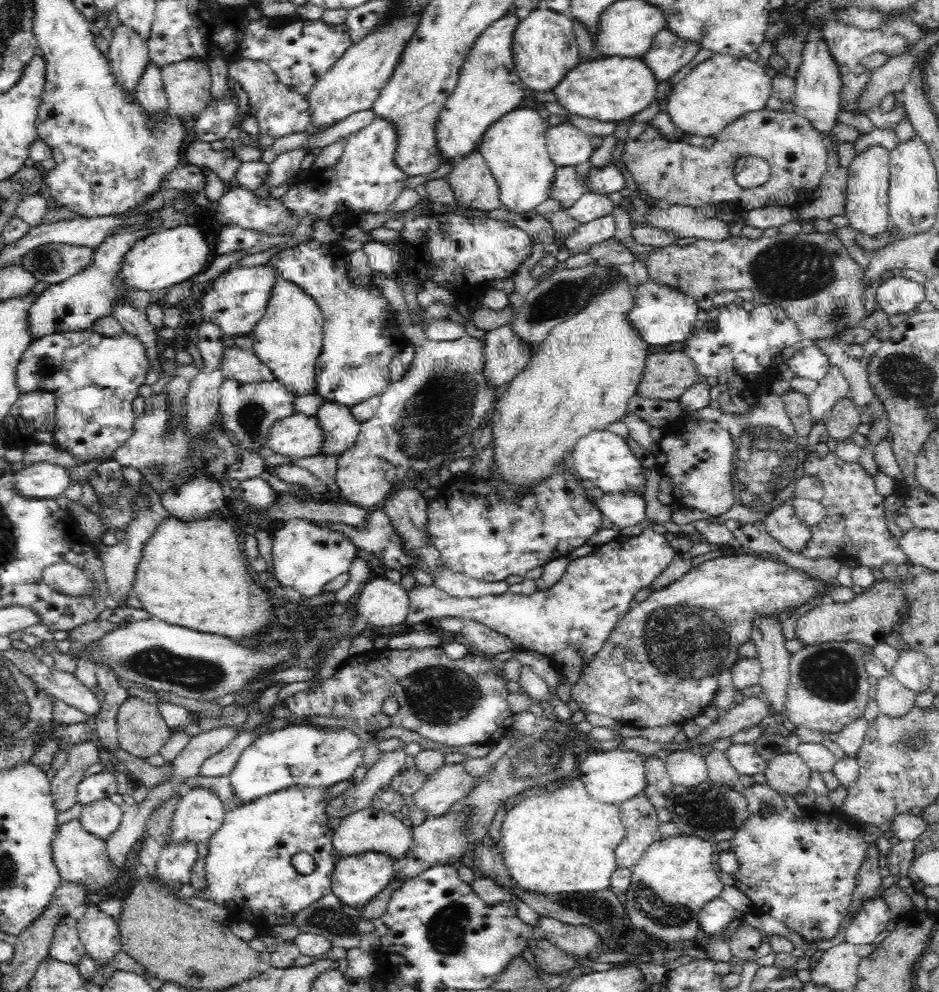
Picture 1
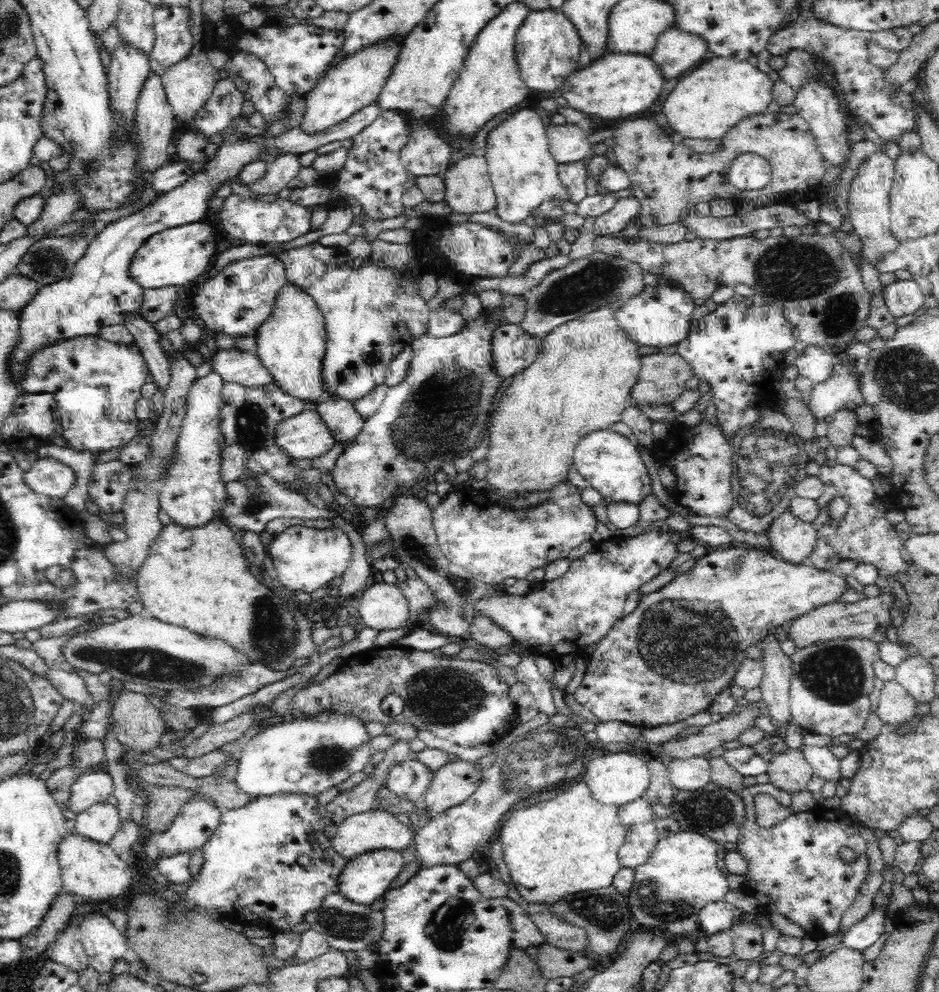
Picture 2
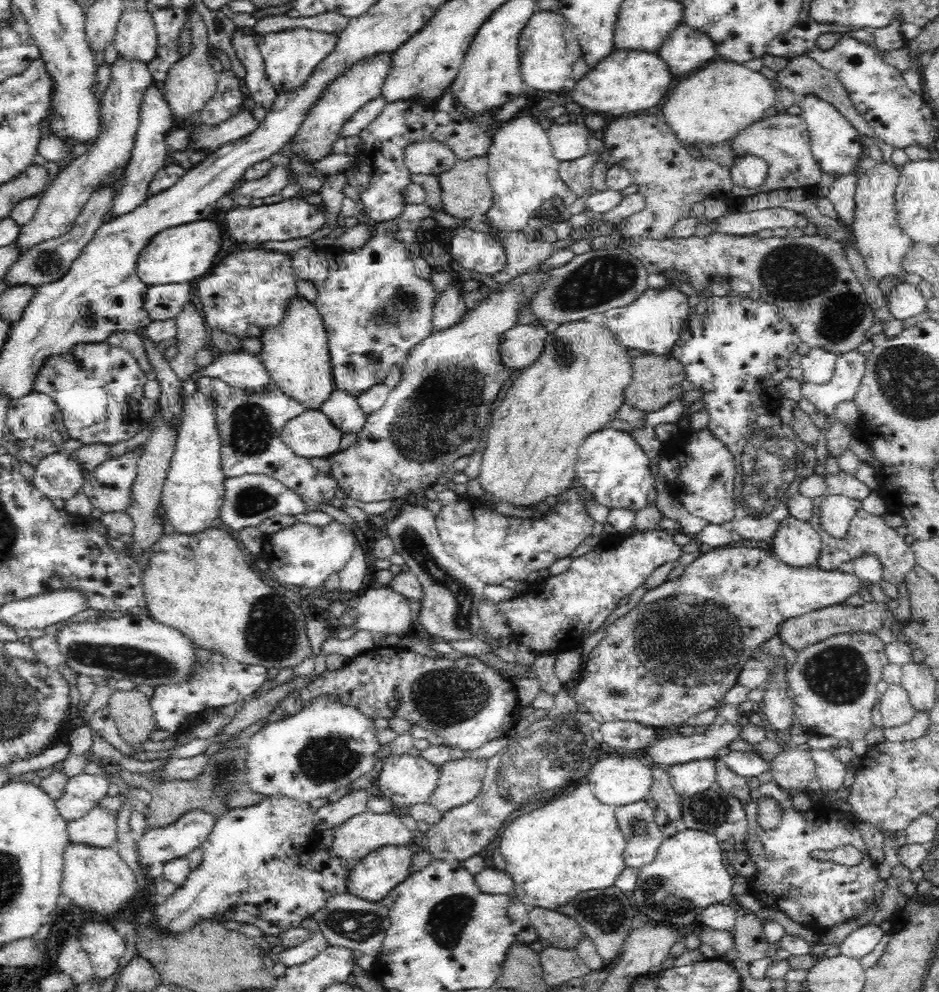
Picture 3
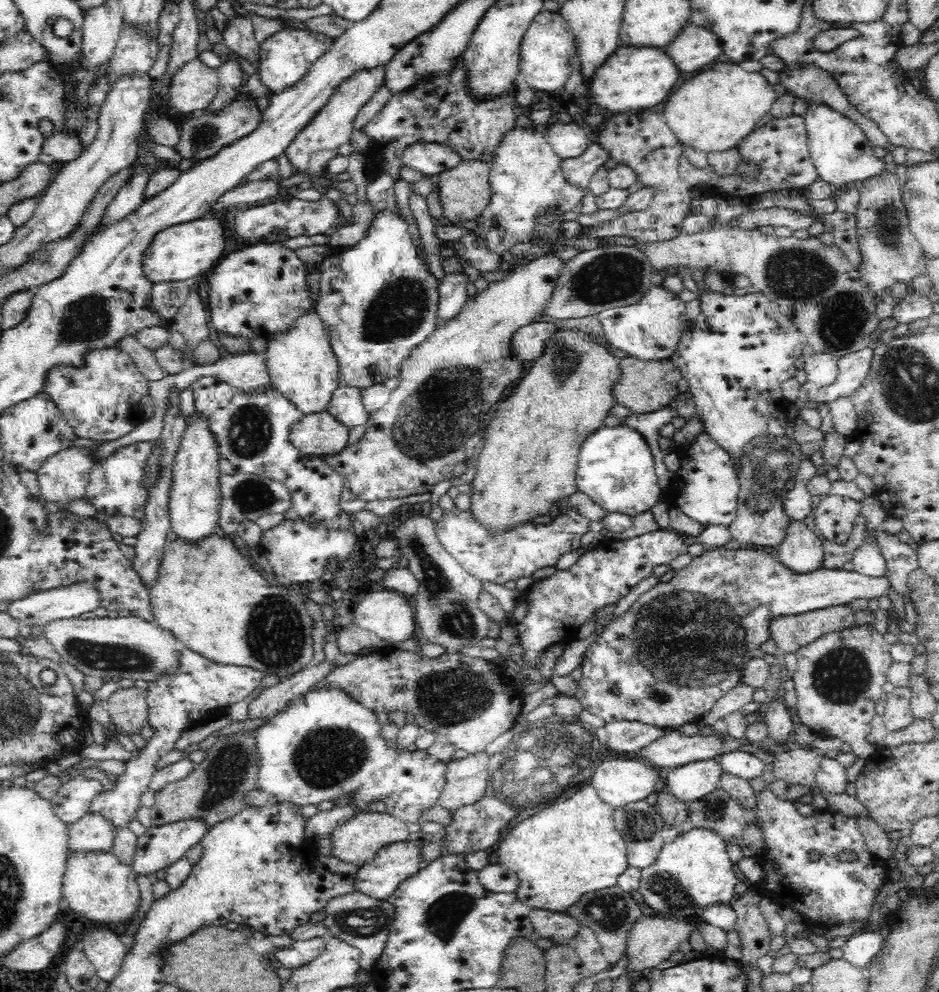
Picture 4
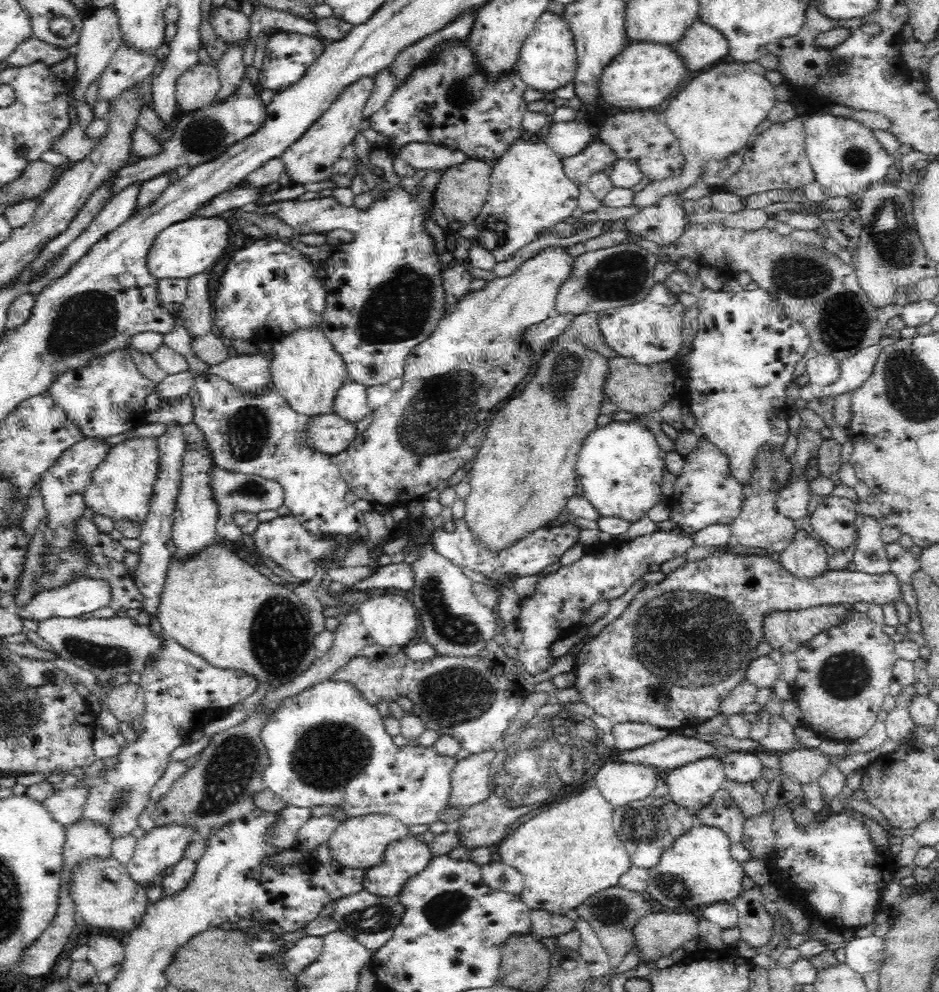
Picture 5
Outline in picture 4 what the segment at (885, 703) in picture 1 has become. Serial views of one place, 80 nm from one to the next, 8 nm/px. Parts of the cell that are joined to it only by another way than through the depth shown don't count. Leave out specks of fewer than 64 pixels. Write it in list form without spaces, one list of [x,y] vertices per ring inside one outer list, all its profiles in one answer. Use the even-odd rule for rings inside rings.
[[[898,686],[887,694],[883,719],[890,732],[904,730],[914,720],[911,711],[912,689],[906,686]]]

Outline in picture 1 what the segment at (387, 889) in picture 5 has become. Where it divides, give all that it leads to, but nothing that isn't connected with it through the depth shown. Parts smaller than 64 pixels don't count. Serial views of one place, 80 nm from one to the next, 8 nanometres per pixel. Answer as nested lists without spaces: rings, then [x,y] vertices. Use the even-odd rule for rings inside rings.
[[[370,851],[354,856],[344,856],[336,862],[335,874],[332,874],[332,893],[349,908],[366,907],[396,877],[395,860],[386,853]]]

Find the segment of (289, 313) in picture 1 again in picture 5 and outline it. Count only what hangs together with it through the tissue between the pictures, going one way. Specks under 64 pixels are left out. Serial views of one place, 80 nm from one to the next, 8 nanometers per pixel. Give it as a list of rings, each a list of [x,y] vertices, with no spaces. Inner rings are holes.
[[[321,326],[298,328],[271,343],[272,388],[283,396],[292,410],[310,418],[333,412],[336,394],[348,379],[344,359],[334,350]]]

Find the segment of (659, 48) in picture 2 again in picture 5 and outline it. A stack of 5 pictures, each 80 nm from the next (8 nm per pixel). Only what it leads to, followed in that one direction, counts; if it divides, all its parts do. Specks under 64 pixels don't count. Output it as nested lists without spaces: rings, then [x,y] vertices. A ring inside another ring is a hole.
[[[700,20],[688,26],[686,34],[673,47],[686,62],[688,70],[710,68],[724,56],[730,60],[728,39],[719,30]]]

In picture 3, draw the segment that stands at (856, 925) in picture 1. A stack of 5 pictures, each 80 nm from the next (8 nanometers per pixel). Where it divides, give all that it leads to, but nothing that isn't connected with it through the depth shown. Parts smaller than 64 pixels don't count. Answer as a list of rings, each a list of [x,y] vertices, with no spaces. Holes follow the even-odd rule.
[[[869,922],[854,930],[840,944],[841,954],[850,958],[864,958],[876,948],[876,945],[884,935],[885,933],[880,928],[880,925],[874,925]]]

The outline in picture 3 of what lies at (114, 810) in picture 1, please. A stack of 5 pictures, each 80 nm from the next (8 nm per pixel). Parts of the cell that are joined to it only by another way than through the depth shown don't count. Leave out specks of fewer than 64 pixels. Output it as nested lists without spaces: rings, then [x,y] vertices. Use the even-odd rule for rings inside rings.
[[[94,806],[88,814],[69,822],[67,833],[69,842],[102,848],[114,847],[117,839],[116,814]]]

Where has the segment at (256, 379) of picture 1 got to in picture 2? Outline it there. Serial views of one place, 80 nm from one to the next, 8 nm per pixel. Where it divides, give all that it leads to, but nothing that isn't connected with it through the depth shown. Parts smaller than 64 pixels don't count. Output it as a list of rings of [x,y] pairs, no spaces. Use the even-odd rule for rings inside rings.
[[[240,349],[219,350],[211,358],[211,370],[217,372],[224,383],[234,382],[242,386],[265,386],[274,382],[273,376],[269,370],[264,366],[257,354],[242,351]]]

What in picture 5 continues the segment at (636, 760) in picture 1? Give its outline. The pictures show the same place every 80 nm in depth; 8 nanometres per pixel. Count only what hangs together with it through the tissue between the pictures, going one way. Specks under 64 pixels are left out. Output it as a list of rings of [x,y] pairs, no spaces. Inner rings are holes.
[[[606,762],[594,778],[596,788],[613,807],[627,805],[651,796],[663,772],[634,762]]]

